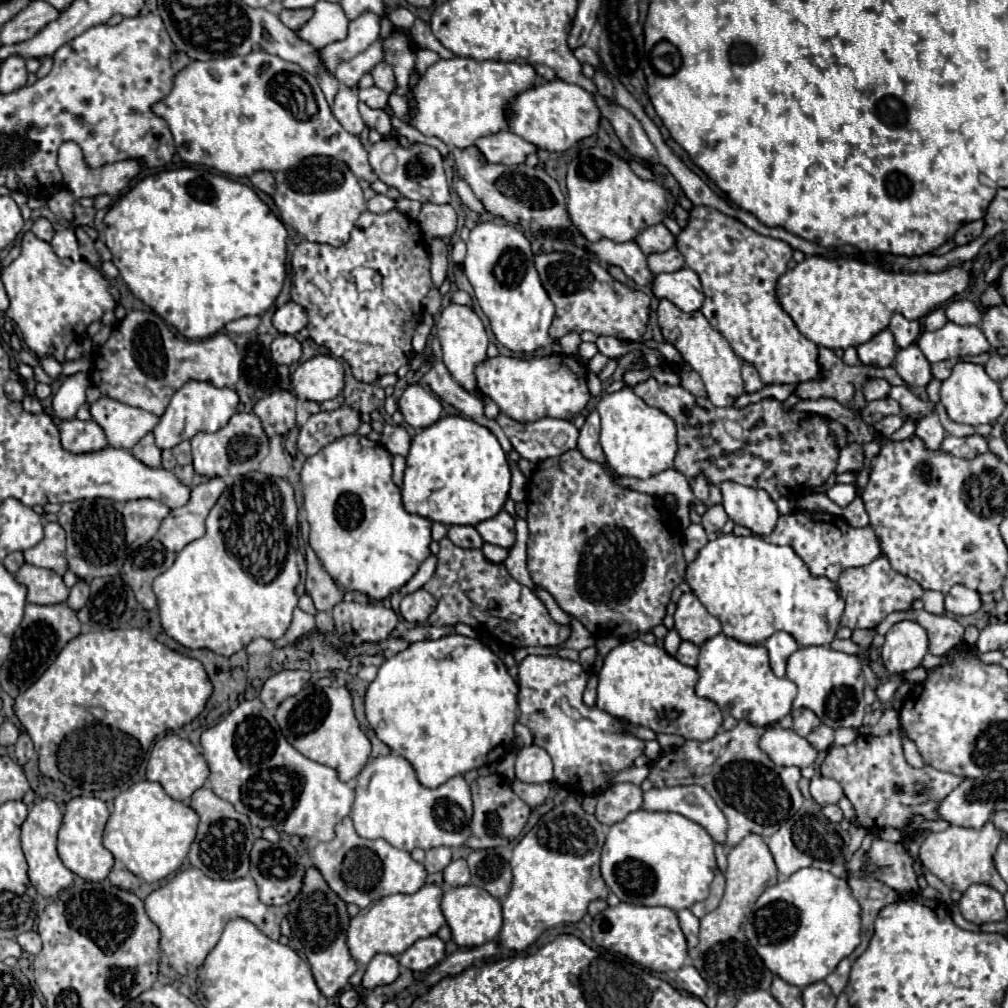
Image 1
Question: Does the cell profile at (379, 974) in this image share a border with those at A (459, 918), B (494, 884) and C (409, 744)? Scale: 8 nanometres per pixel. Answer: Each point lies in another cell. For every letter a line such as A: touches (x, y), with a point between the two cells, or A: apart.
A: apart
B: apart
C: apart

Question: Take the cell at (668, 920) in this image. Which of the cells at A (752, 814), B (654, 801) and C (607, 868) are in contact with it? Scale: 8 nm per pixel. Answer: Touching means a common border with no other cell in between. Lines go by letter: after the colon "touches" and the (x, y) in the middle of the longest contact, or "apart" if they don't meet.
A: apart
B: apart
C: touches (649, 905)

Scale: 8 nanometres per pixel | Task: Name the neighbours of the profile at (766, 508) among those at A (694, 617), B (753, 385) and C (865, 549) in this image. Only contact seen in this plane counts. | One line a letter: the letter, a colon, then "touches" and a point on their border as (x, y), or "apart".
A: apart
B: apart
C: touches (774, 526)

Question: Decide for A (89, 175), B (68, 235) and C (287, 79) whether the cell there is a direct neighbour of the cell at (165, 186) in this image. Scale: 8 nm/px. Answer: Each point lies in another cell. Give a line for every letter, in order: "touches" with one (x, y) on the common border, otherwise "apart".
A: touches (122, 193)
B: apart
C: touches (215, 171)

